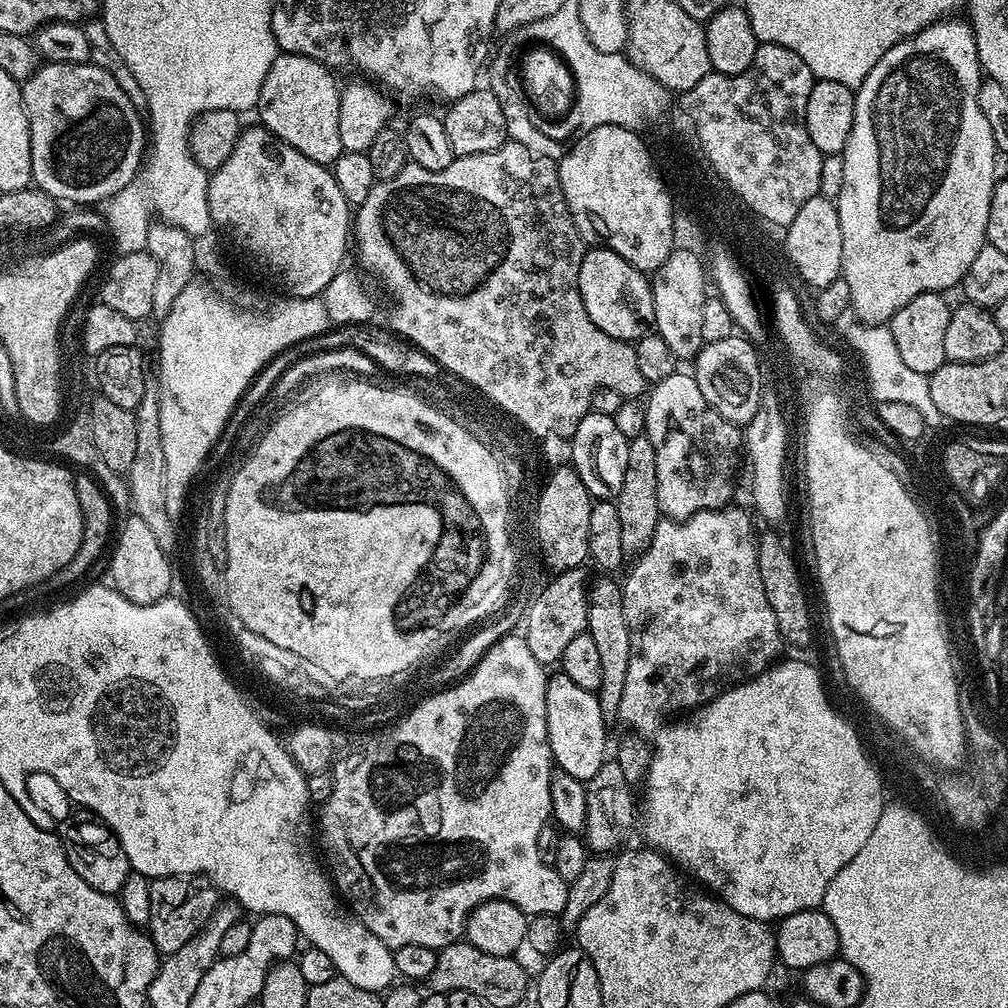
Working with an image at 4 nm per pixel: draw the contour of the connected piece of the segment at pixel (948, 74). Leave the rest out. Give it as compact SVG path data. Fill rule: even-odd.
M941 18L936 23L931 24L928 28L924 28L917 36L910 36L908 39L898 42L890 50L886 50L886 54L882 54L880 61L874 66L874 70L870 70L870 74L866 74L866 78L862 82L862 86L855 89L856 105L854 106L854 122L850 130L850 138L846 142L843 150L844 165L842 166L842 190L836 195L835 205L838 210L838 226L842 228L842 266L840 267L842 279L848 287L848 302L851 311L856 311L856 316L861 325L882 324L887 325L892 319L892 315L898 310L902 310L902 306L906 306L906 302L910 302L918 294L926 294L927 292L947 293L947 288L952 288L961 283L966 274L966 270L970 270L970 262L974 262L974 258L978 254L978 250L982 250L982 246L986 243L986 218L990 218L990 198L994 194L994 186L998 179L996 173L996 156L998 157L998 149L994 142L994 134L990 134L990 122L986 122L986 118L982 114L982 110L978 107L978 86L982 79L982 69L980 66L980 58L978 56L978 46L976 45L976 34L972 31L972 25L967 19L961 18Z

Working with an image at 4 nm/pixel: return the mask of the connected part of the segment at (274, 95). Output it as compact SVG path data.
M280 52L266 74L260 91L259 123L272 133L275 139L294 146L306 158L330 166L344 151L342 137L338 134L338 106L341 85L336 85L333 69L314 58L299 56L293 52Z

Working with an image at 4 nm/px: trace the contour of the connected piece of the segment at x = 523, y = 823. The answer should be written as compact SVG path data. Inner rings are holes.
M523 635L504 636L490 646L488 652L463 679L408 708L399 719L383 729L385 732L377 740L369 739L359 751L359 756L352 756L335 765L331 773L332 793L319 809L320 816L318 812L318 848L343 903L356 919L362 921L375 936L382 938L387 948L395 950L409 944L439 950L450 946L465 935L468 915L487 900L510 902L529 917L559 916L566 906L569 884L556 873L553 865L542 862L542 854L538 854L538 830L545 828L552 815L550 782L554 761L546 730L548 678L545 665L540 664L534 654L530 654L530 646L524 641Z

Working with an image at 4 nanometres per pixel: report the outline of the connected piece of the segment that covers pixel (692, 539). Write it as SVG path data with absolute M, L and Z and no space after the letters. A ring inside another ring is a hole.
M732 507L702 510L685 520L661 518L656 523L654 534L644 545L643 552L631 561L632 569L629 570L628 577L622 580L622 610L626 614L626 626L630 630L630 666L626 666L626 682L622 686L622 702L618 709L618 720L619 723L622 722L628 727L625 729L631 730L635 735L643 738L651 737L660 731L669 718L695 710L701 704L708 704L715 696L721 696L734 684L743 684L745 680L753 680L758 673L765 672L777 663L781 655L779 652L782 637L778 630L778 620L774 618L774 612L770 610L770 604L762 586L762 578L758 574L756 545L754 535L752 536L753 517L751 515L748 517L740 508Z

